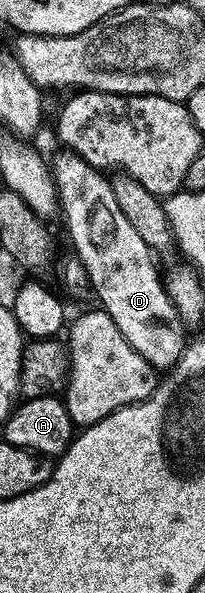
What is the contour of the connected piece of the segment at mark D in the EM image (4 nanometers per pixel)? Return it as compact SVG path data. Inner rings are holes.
M63 149L60 152L55 159L55 165L53 163L58 206L61 208L61 216L67 222L67 231L75 242L75 251L79 254L80 261L87 266L87 275L95 286L95 295L104 303L100 304L113 317L133 349L137 349L137 353L141 353L141 357L145 357L145 361L149 361L156 372L166 373L183 355L185 338L183 339L182 329L184 330L185 324L164 287L164 276L161 273L159 275L159 269L155 265L156 256L130 225L125 214L121 213L117 197L114 196L112 180L95 168L88 167L79 156L72 155L70 151Z

